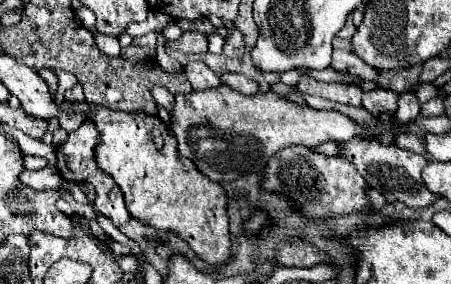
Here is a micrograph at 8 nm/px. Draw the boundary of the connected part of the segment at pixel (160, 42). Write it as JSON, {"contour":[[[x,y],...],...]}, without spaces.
{"contour":[[[157,32],[156,60],[166,72],[179,73],[182,71],[182,66],[166,53],[165,38],[160,32]]]}

